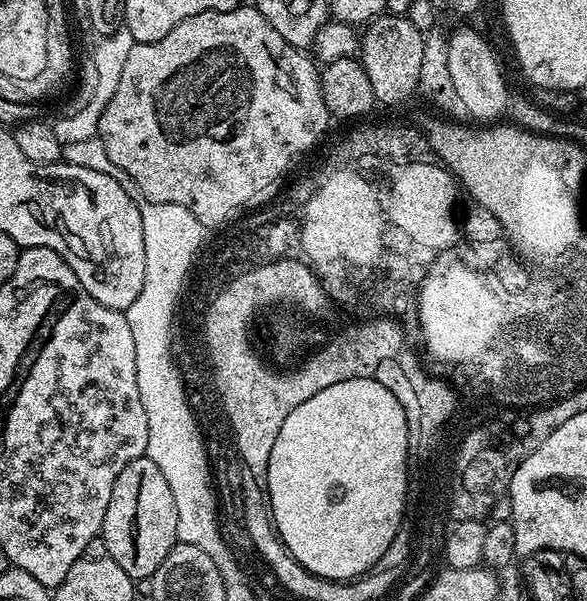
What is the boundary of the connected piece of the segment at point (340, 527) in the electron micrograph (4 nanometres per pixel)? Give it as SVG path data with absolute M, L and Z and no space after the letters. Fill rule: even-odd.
M356 375L353 379L345 379L323 391L317 391L313 399L305 399L301 407L289 411L289 419L281 423L281 431L277 431L277 439L273 442L273 451L269 451L271 460L271 497L275 497L275 517L279 517L279 529L283 529L283 537L287 537L287 545L311 565L311 569L319 569L319 573L335 573L335 577L343 577L343 573L355 573L355 569L363 569L363 565L371 565L383 549L389 549L397 535L399 525L403 521L407 499L407 425L405 411L392 391L375 381L374 376Z

